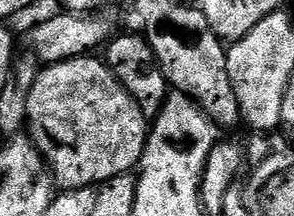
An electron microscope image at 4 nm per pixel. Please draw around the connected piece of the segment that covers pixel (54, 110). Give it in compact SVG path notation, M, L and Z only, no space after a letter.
M100 57L68 58L38 73L26 100L27 134L62 191L83 190L138 169L150 127L130 94Z

